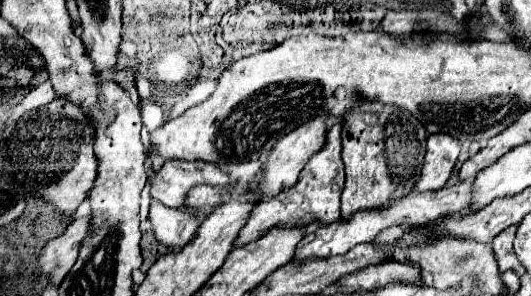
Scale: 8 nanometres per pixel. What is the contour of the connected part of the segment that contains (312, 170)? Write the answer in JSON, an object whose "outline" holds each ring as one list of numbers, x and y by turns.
{"outline":[[335,124,329,128,327,142,323,150,311,156,311,160,305,164,305,168,299,174,299,180,295,186,281,190,277,196,263,198,251,212,249,222,239,230,239,236,233,242,233,248,245,246,257,238,261,238,265,232,269,232,275,226,309,226,309,224,331,224,341,218,339,206,341,206,341,192,345,184,345,172,341,162,341,124]]}

